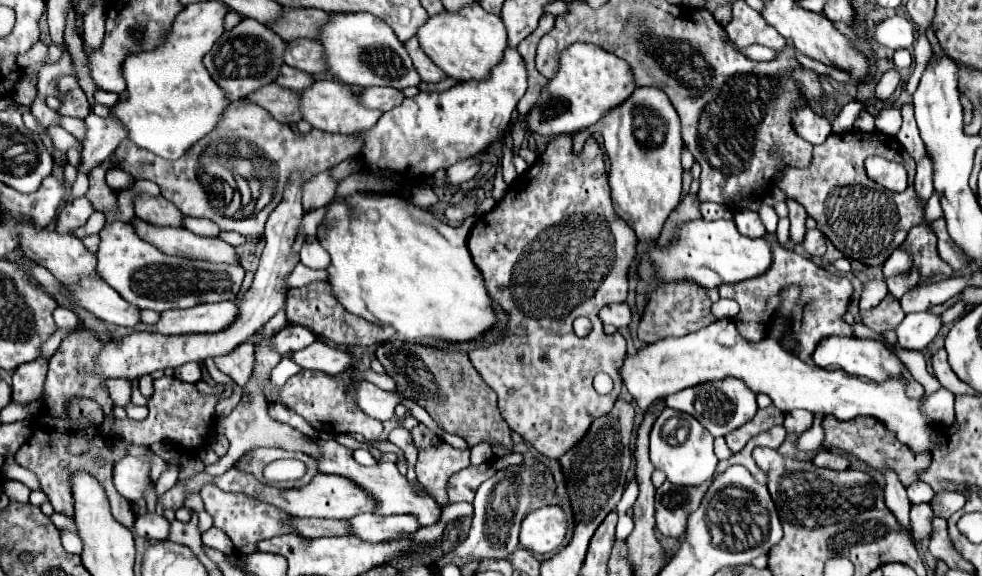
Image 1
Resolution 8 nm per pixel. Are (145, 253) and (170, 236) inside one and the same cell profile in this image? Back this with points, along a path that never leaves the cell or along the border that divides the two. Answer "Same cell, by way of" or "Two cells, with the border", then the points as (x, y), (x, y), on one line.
Two cells, with the border (131, 223), (136, 235), (142, 241), (147, 241), (162, 253), (210, 263), (240, 264)

